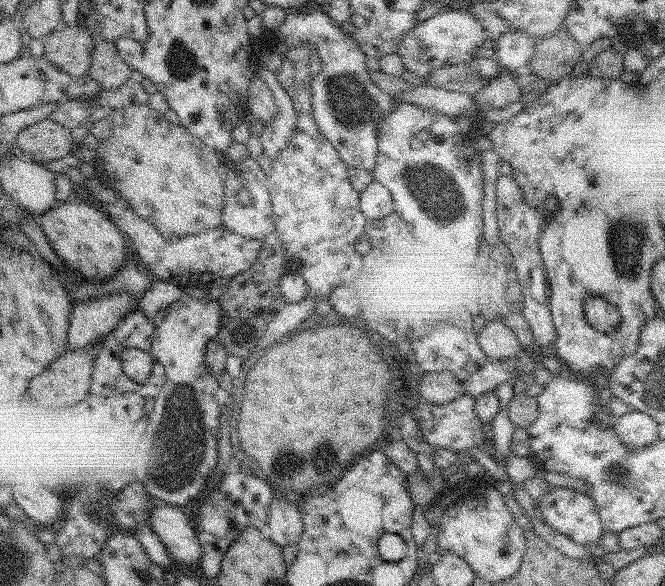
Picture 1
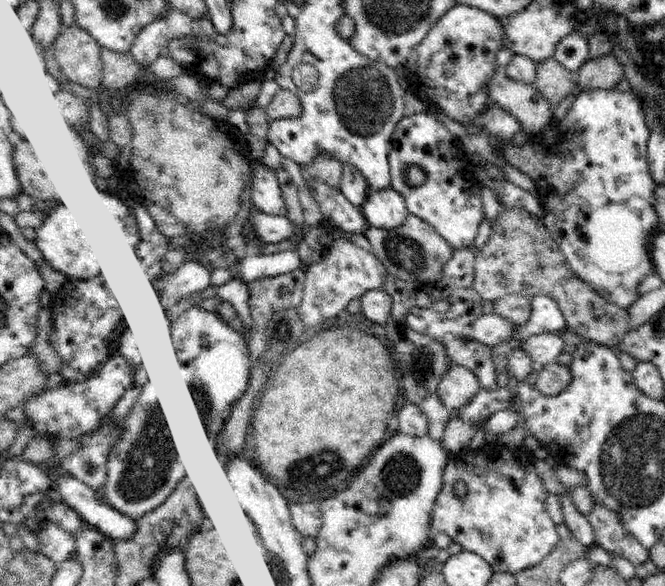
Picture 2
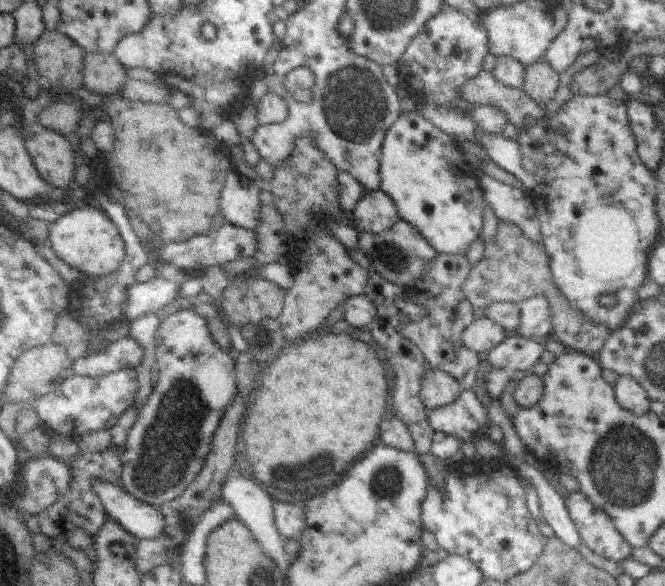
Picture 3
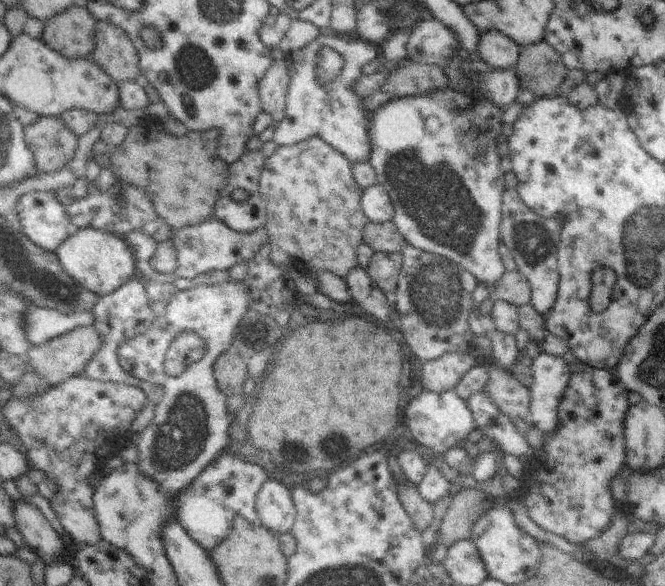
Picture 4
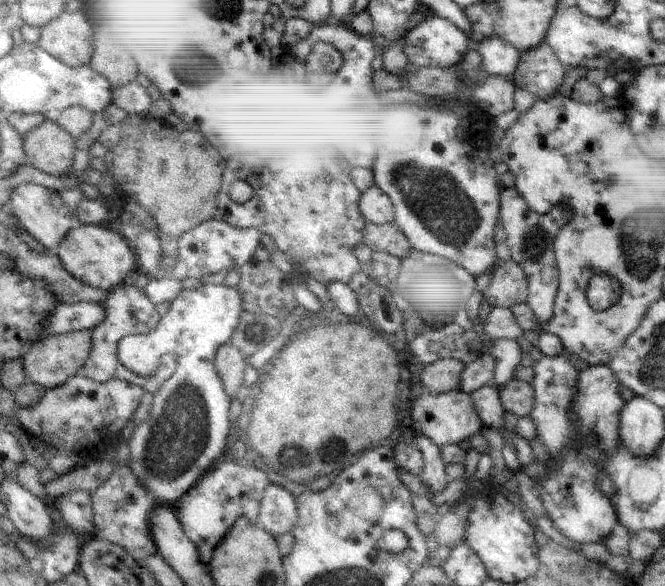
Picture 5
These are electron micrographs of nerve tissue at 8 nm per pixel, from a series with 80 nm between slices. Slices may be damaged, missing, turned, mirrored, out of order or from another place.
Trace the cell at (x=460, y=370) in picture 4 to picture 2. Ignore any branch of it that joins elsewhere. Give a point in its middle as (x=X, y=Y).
(x=459, y=386)

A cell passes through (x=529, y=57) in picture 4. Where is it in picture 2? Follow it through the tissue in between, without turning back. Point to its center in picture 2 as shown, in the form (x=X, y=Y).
(x=553, y=82)

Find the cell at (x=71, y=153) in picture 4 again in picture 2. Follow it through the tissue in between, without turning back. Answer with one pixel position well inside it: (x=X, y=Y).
(x=38, y=173)

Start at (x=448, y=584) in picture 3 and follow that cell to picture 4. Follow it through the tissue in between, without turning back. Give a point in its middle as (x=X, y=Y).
(x=464, y=562)

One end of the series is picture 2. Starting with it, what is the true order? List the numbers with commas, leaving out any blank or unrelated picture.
2, 3, 1, 5, 4

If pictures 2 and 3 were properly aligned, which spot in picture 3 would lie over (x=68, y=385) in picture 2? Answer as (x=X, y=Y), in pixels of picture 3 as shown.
(x=82, y=378)

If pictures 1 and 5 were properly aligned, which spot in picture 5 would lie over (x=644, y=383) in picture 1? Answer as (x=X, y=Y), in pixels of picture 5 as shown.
(x=640, y=360)

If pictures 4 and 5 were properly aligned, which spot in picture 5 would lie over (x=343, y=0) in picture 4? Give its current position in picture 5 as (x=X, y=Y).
(x=343, y=0)

